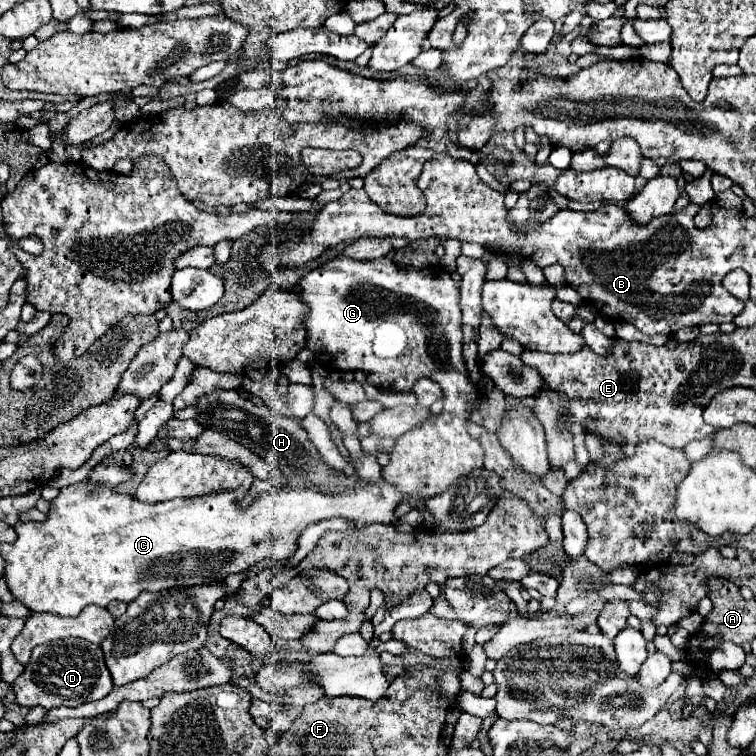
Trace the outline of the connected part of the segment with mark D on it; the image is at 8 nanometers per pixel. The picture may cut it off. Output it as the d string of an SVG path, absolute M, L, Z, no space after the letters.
M62 639L56 643L44 643L32 649L30 661L24 665L24 673L12 683L14 701L20 707L76 707L86 701L98 701L112 689L112 675L104 663L100 645L84 639Z

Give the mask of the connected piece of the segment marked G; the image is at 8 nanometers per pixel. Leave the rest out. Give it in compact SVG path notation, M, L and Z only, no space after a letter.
M338 255L332 261L308 271L298 281L296 289L302 303L308 307L302 323L306 327L306 347L314 355L320 357L322 351L322 355L328 357L328 363L332 363L338 371L364 371L368 383L380 389L392 387L396 391L410 391L420 377L430 377L444 391L442 413L428 417L426 423L420 423L396 439L396 445L390 453L390 465L382 469L384 481L412 499L430 499L446 491L458 477L482 467L482 445L478 439L468 435L466 423L470 411L484 397L484 391L472 383L462 357L460 293L446 269L398 267L390 257L358 261L346 255Z

